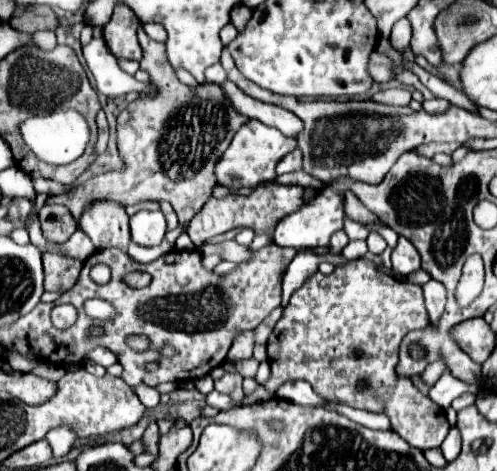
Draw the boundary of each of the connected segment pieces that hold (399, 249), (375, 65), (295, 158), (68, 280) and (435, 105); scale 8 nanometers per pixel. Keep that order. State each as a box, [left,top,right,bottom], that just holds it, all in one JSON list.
[[392,236,420,276],[368,52,396,82],[276,148,302,174],[44,252,82,290],[422,98,450,116]]

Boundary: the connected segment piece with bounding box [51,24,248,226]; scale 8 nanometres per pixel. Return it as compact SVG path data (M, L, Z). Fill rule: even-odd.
M142 24L138 26L138 40L144 48L140 68L150 74L160 92L158 96L142 94L118 116L118 150L126 162L126 170L100 174L66 196L53 196L51 201L70 208L78 220L86 202L98 198L114 198L124 206L144 200L168 200L178 214L180 226L186 226L210 198L216 184L214 166L248 118L234 112L220 86L202 84L190 88L182 84L174 68L164 62L164 44L148 38Z

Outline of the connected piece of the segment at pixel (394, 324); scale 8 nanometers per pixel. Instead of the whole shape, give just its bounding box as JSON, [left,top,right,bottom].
[266,258,450,450]

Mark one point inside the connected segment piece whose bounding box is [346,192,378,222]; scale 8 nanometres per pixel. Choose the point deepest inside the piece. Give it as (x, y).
(355, 209)

